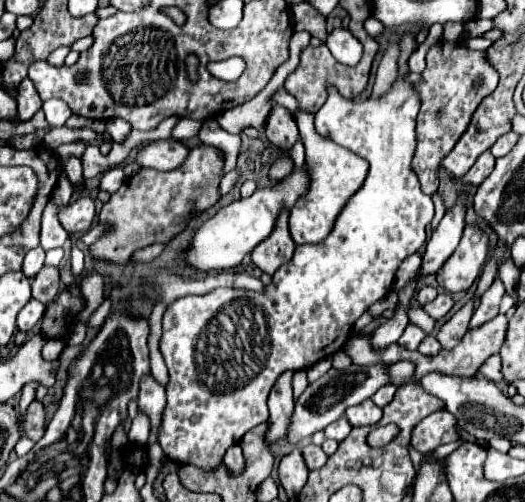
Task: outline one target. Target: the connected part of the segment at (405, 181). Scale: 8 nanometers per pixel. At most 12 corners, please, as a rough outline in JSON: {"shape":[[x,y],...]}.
{"shape":[[330,90],[316,130],[370,162],[330,236],[264,292],[166,308],[158,442],[216,468],[286,370],[344,348],[434,218],[420,96]]}

